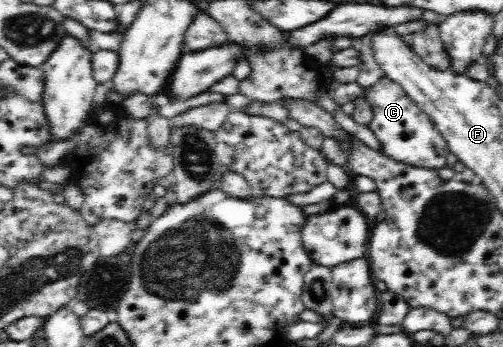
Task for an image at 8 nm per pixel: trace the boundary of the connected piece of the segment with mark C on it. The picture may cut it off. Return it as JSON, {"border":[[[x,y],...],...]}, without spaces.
{"border":[[[384,75],[374,85],[364,87],[362,97],[368,101],[373,113],[373,119],[367,126],[381,144],[380,153],[386,158],[416,168],[438,170],[448,167],[447,157],[451,153],[448,142],[441,136],[428,114],[417,106],[399,83]]]}

